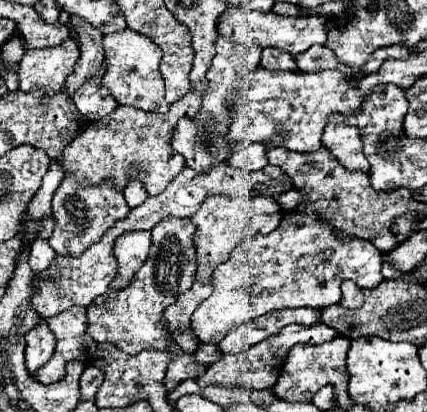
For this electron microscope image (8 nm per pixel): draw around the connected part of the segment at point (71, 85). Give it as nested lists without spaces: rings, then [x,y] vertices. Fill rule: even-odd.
[[[77,16],[71,18],[71,26],[79,36],[81,58],[75,64],[75,72],[65,82],[65,92],[69,98],[77,92],[81,84],[85,84],[85,80],[91,80],[93,76],[97,76],[97,70],[101,68],[101,62],[103,62],[103,46],[101,46],[103,32],[95,30],[91,24],[87,24],[85,20],[79,20]]]

